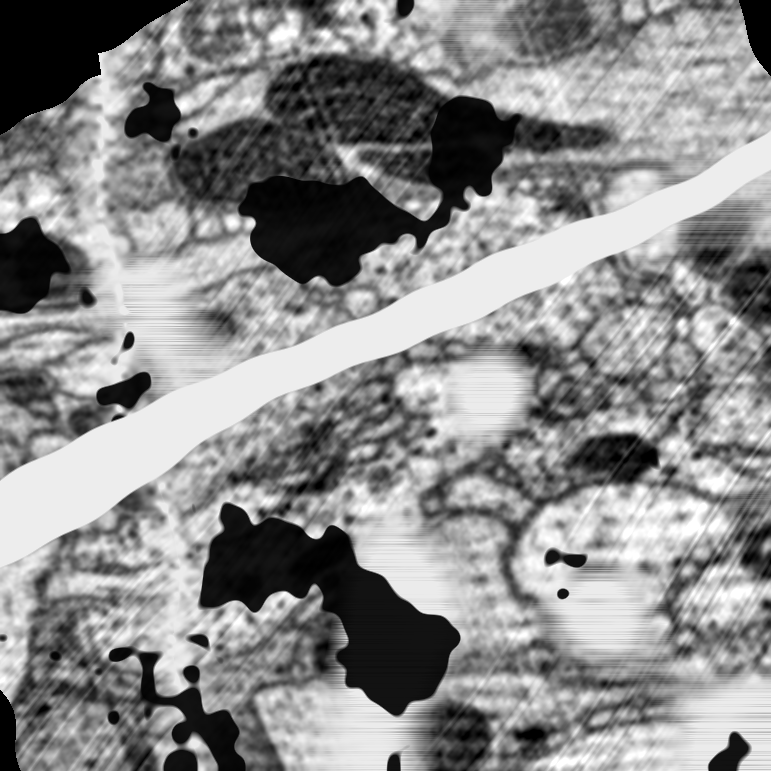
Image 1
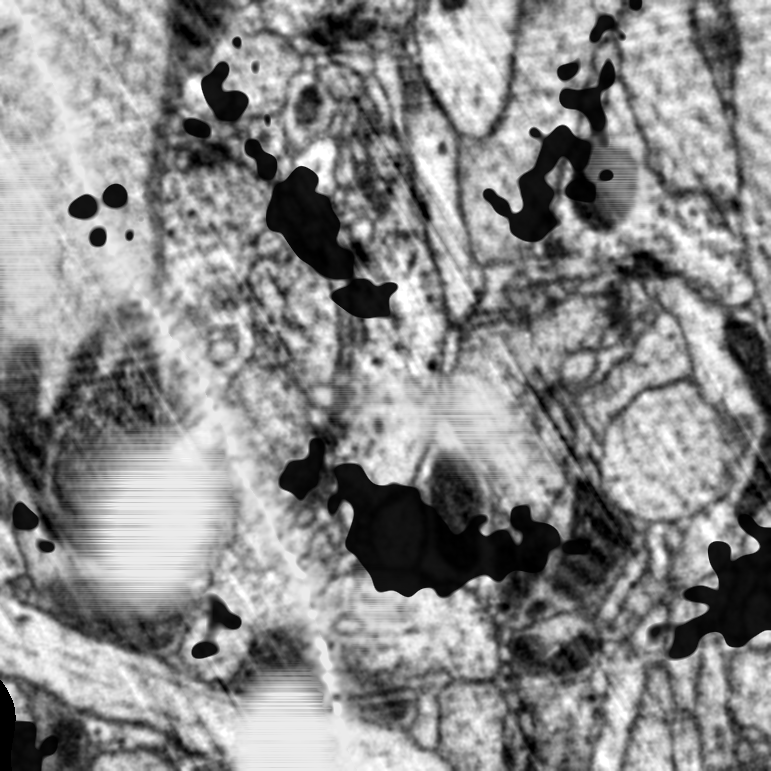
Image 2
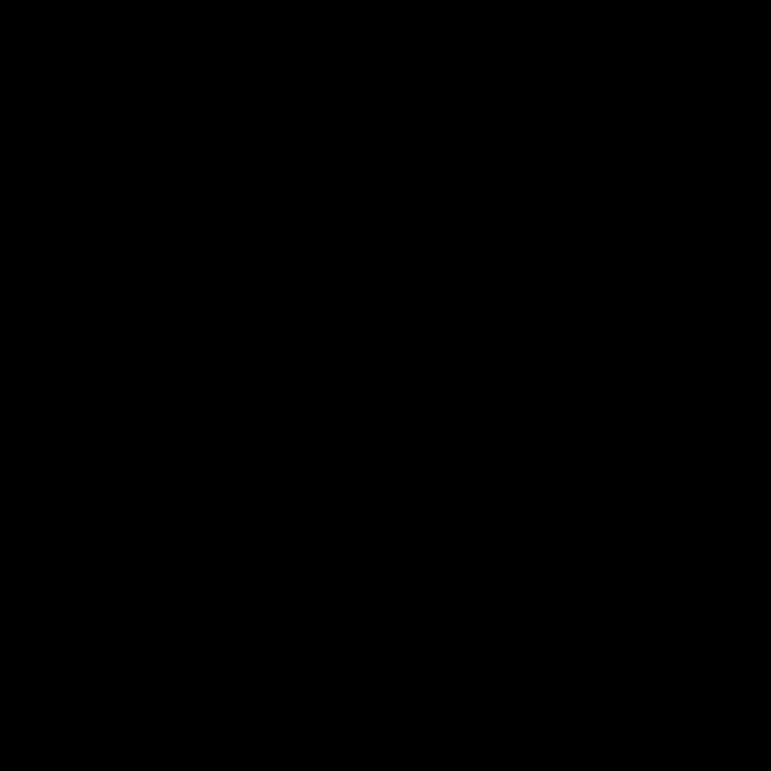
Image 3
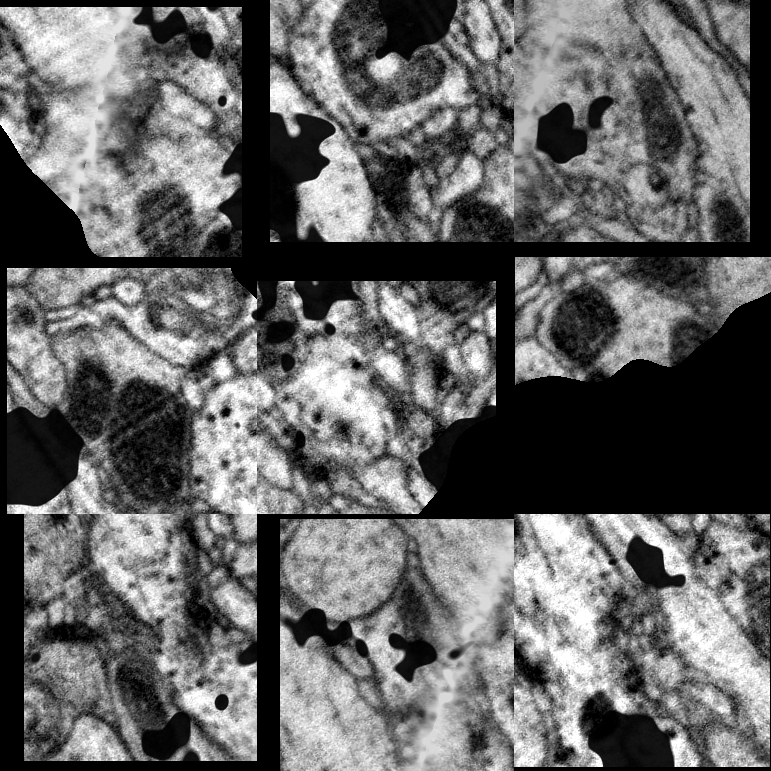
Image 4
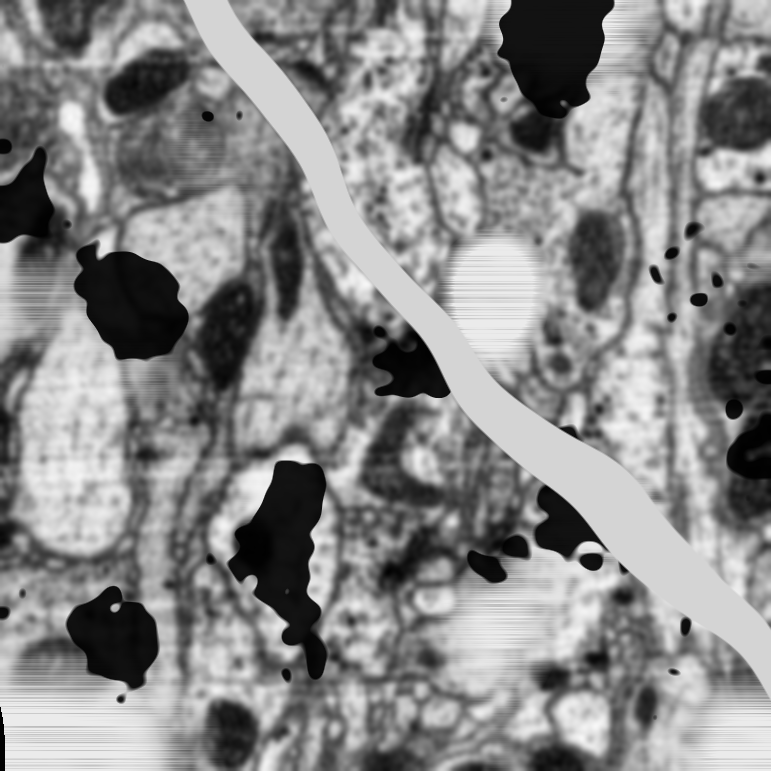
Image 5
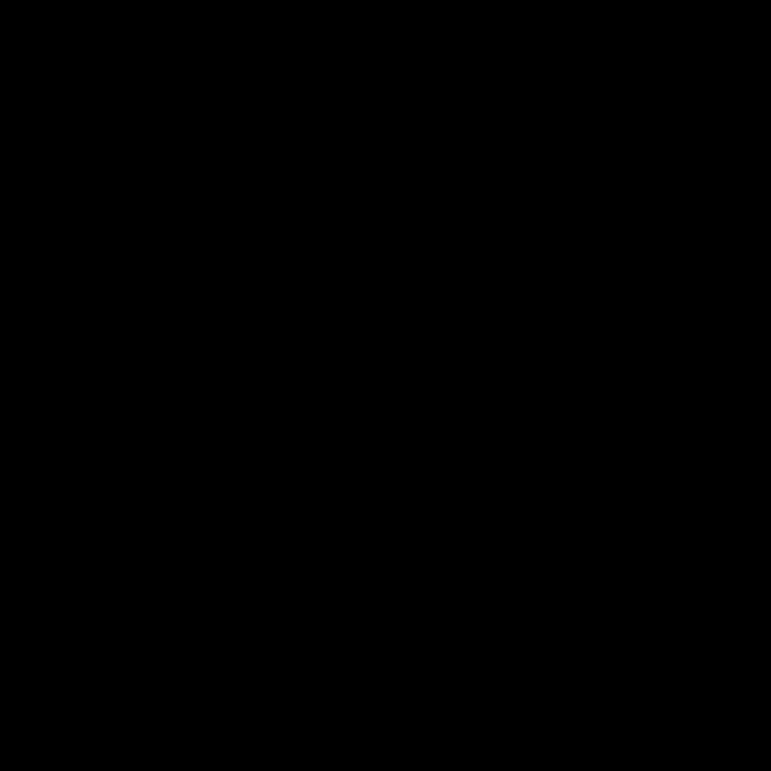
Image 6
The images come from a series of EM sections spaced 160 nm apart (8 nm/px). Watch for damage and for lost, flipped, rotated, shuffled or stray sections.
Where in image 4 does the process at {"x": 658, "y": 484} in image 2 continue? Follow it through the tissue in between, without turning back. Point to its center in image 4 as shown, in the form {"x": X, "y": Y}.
{"x": 344, "y": 561}

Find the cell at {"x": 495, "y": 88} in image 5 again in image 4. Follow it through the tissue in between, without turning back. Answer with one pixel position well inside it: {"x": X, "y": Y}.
{"x": 249, "y": 560}

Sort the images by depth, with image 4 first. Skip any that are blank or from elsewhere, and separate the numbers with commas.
4, 5, 1, 2

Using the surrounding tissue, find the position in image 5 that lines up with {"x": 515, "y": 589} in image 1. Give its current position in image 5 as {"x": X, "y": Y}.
{"x": 263, "y": 478}

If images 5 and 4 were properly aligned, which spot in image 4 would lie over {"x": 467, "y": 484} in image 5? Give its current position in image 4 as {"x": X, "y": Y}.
{"x": 436, "y": 58}

